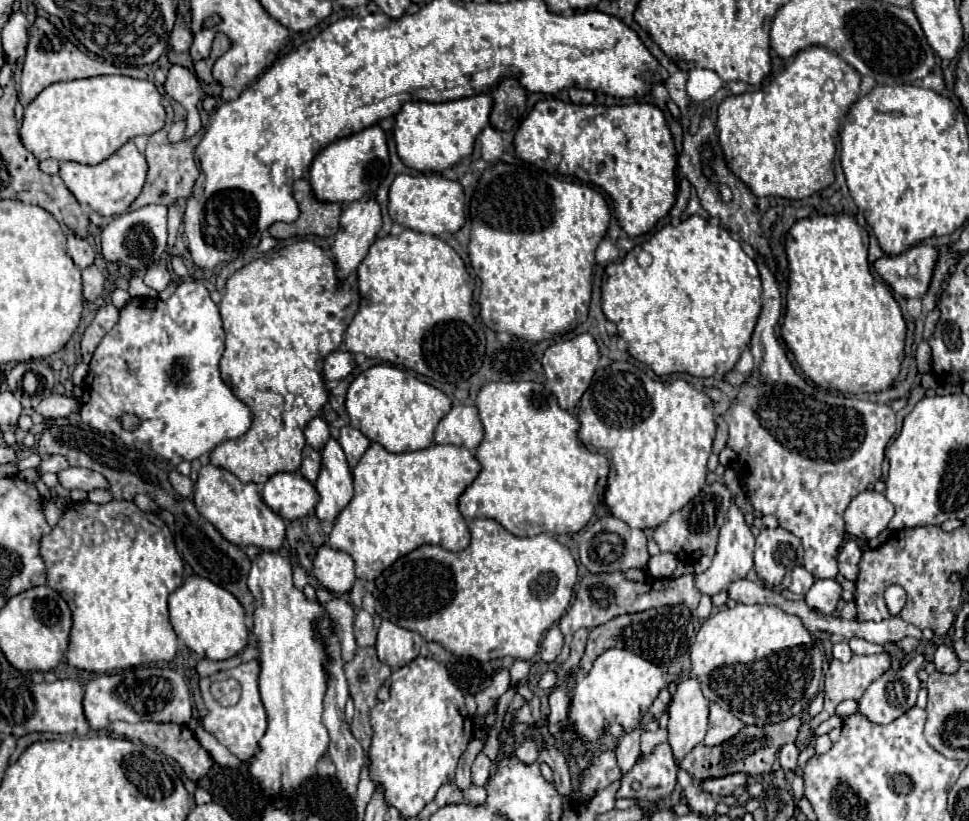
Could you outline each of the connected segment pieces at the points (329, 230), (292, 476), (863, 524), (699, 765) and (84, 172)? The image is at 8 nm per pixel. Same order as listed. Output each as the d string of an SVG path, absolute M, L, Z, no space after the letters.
M301 178L293 184L295 198L299 202L301 216L291 222L277 222L273 224L271 236L273 238L293 238L293 236L333 236L339 230L339 218L341 218L341 204L337 202L321 202L315 198L309 180Z
M281 472L271 476L263 486L263 502L281 518L297 520L317 506L317 490L299 472Z
M865 490L845 510L845 530L859 540L871 540L887 528L893 512L893 504L883 494Z
M793 716L793 718L787 718L785 722L777 722L777 724L769 724L769 726L745 726L737 736L733 736L731 740L725 740L723 744L717 744L717 746L697 744L691 752L693 754L691 778L701 778L701 782L703 782L709 778L723 778L723 776L737 774L737 772L743 772L749 776L759 776L763 772L771 772L777 750L781 750L789 742L795 742L799 728L801 728L801 718Z
M127 142L113 156L109 156L107 160L103 160L97 166L61 162L59 176L63 178L65 186L71 190L71 194L81 204L87 204L93 212L97 212L101 216L115 216L115 214L125 212L135 202L135 198L141 194L141 188L147 178L147 160L133 146L133 142Z

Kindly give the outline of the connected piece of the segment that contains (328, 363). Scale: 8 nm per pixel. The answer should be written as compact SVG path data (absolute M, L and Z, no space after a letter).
M337 350L325 358L323 374L327 380L343 380L347 374L351 374L353 368L355 368L355 354L347 350Z

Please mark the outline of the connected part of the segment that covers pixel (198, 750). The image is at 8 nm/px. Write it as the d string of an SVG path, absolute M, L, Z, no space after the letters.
M113 722L113 724L109 726L109 732L119 734L119 736L125 736L125 738L129 738L129 740L137 738L137 740L141 740L141 742L145 742L145 744L151 744L151 746L159 748L163 754L175 758L191 780L203 778L203 776L209 772L211 764L213 764L213 758L209 756L209 752L203 750L203 748L199 746L199 742L195 740L195 734L193 734L187 726L177 726L177 724L155 724L155 722L139 722L139 724Z

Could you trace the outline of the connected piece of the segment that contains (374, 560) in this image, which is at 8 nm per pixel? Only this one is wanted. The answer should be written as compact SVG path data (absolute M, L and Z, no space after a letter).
M371 444L353 468L355 494L337 516L329 546L347 552L355 562L359 580L375 580L397 558L423 544L439 544L461 552L471 534L459 512L459 496L481 472L475 454L463 446L433 444L425 450L391 454L381 444Z

